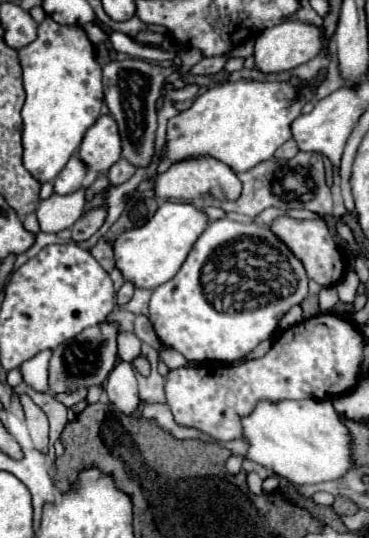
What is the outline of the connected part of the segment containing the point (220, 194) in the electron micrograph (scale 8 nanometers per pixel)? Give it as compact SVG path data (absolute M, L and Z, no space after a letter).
M199 157L199 159L187 159L181 163L175 163L169 171L161 173L155 183L155 195L159 199L199 199L199 197L213 197L219 201L235 201L241 197L243 185L239 177L221 161L211 157Z

